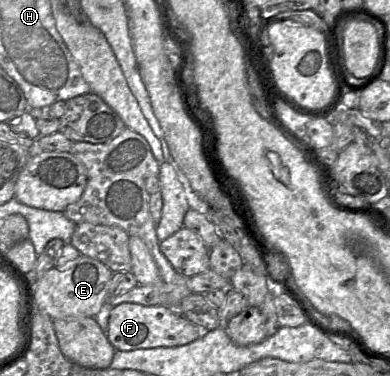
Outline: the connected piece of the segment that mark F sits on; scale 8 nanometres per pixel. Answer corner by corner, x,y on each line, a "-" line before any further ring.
121,303
111,310
107,339
117,351
133,351
157,347
177,347
197,340
203,331
181,315
177,309
167,306
143,306
137,303

